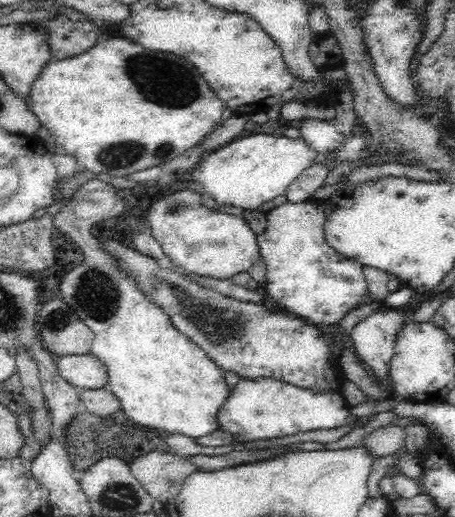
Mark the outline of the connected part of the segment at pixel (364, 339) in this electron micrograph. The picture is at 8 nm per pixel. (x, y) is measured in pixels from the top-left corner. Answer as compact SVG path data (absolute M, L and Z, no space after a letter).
M381 304L380 308L375 312L363 318L353 328L352 334L350 335L358 357L368 369L369 373L375 376L390 396L393 396L393 392L391 392L391 383L387 381L387 368L389 368L391 356L394 355L399 332L405 328L405 322L403 311Z

